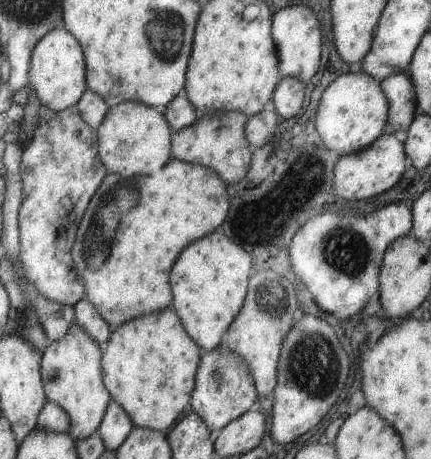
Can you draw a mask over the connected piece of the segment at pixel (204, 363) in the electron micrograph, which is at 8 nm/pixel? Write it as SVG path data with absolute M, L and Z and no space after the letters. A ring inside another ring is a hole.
M226 345L206 351L199 358L195 372L195 385L191 392L189 404L191 409L202 419L210 433L215 434L231 420L242 416L246 411L256 411L258 394L253 378L244 359L232 352Z

